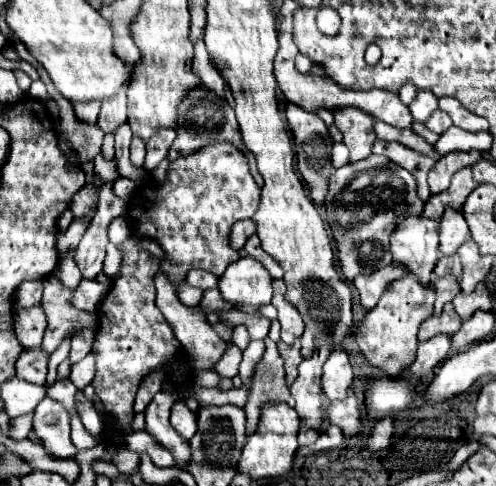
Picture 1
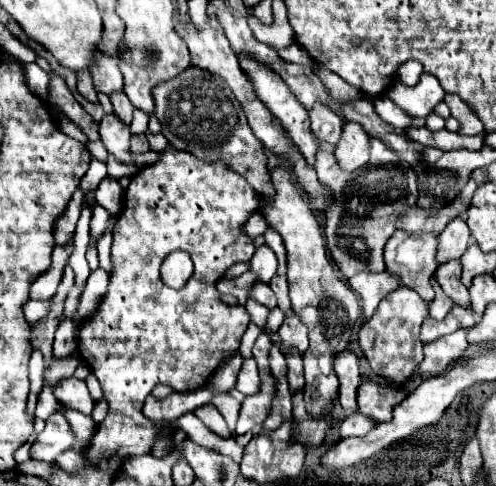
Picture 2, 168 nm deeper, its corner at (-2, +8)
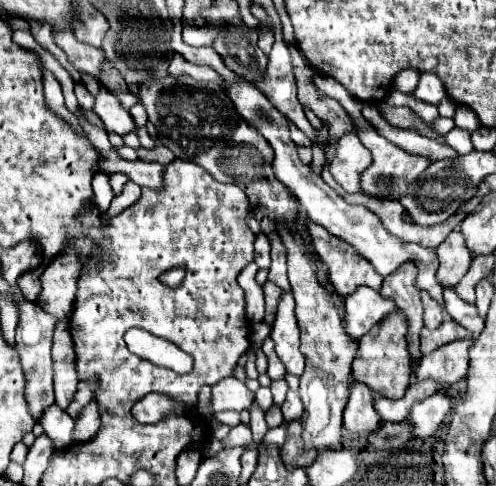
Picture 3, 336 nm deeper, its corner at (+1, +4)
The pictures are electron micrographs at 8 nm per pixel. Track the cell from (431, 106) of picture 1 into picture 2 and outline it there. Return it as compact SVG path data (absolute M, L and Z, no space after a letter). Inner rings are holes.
M423 72L419 84L411 86L411 88L405 86L405 84L395 84L387 92L387 96L397 106L401 106L403 110L407 110L411 116L425 118L445 98L445 90L441 88L439 80L435 80L435 76Z

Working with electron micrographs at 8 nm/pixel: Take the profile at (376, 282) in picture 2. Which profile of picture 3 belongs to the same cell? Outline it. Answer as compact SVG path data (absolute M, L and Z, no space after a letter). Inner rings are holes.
M358 288L352 296L346 298L344 328L352 338L364 336L374 324L378 324L386 314L394 312L394 300L380 296L374 288Z

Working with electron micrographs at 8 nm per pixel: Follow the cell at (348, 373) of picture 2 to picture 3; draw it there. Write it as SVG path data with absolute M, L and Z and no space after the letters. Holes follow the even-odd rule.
M352 380L348 404L344 408L344 428L354 434L368 434L378 428L380 416L372 406L374 394L366 384Z

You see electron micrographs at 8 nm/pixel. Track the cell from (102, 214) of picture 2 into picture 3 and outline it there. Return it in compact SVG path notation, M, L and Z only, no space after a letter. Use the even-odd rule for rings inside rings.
M96 172L96 178L92 180L92 188L94 188L94 202L92 208L96 208L98 214L104 214L110 206L112 200L112 190L108 184L108 176L102 172Z

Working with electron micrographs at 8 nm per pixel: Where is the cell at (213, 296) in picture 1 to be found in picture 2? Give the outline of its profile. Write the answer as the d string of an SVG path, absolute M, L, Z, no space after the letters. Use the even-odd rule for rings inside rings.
M257 282L257 284L253 286L253 290L251 290L249 296L255 298L257 302L261 302L263 306L267 306L269 310L273 310L273 308L277 306L277 298L275 298L273 290L269 288L269 284L265 284L265 282Z

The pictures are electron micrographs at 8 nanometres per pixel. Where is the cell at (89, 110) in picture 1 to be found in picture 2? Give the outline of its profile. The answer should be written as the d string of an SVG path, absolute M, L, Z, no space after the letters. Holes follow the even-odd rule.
M83 70L77 74L77 90L91 102L97 102L97 92L95 92L95 86L93 86L93 80L91 80L91 74L89 70Z

